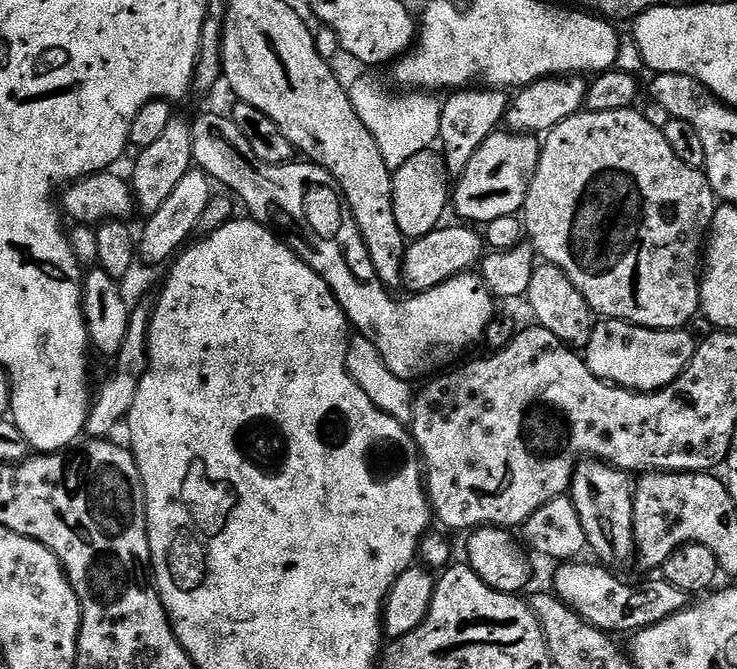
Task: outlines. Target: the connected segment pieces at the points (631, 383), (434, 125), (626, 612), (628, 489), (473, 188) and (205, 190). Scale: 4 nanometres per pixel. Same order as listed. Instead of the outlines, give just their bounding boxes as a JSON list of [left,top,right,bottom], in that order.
[[582,319,697,392],[348,80,441,170],[551,562,690,634],[570,459,634,569],[450,130,541,226],[138,172,213,265]]

